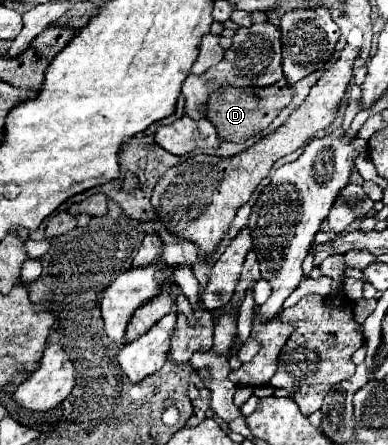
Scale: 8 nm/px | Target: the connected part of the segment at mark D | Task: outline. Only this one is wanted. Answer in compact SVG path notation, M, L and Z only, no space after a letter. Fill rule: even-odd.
M285 77L269 87L219 89L213 93L213 99L209 101L207 117L217 127L219 139L225 139L231 143L245 143L247 139L255 137L257 133L267 129L271 125L271 121L279 115L279 111L291 103L291 99L293 99L293 89Z

